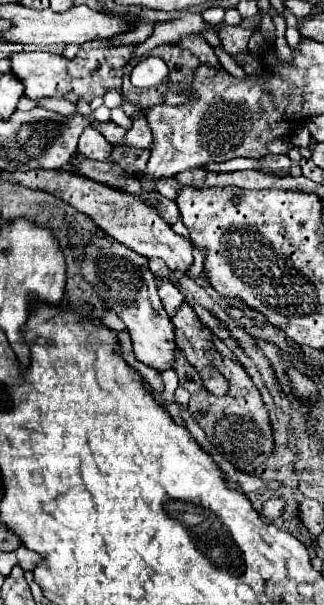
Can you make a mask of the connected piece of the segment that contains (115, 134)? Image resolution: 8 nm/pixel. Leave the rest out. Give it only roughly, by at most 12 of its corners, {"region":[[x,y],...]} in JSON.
{"region":[[115,122],[95,124],[113,146],[123,142],[125,128]]}

